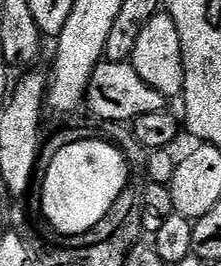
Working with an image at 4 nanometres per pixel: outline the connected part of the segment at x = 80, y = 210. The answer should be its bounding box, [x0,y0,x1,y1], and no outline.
[38,136,130,236]

